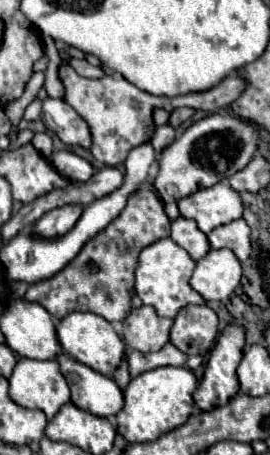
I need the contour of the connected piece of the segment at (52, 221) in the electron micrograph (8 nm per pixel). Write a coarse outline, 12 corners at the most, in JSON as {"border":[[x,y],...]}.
{"border":[[81,205],[53,209],[35,223],[37,235],[65,235]]}

